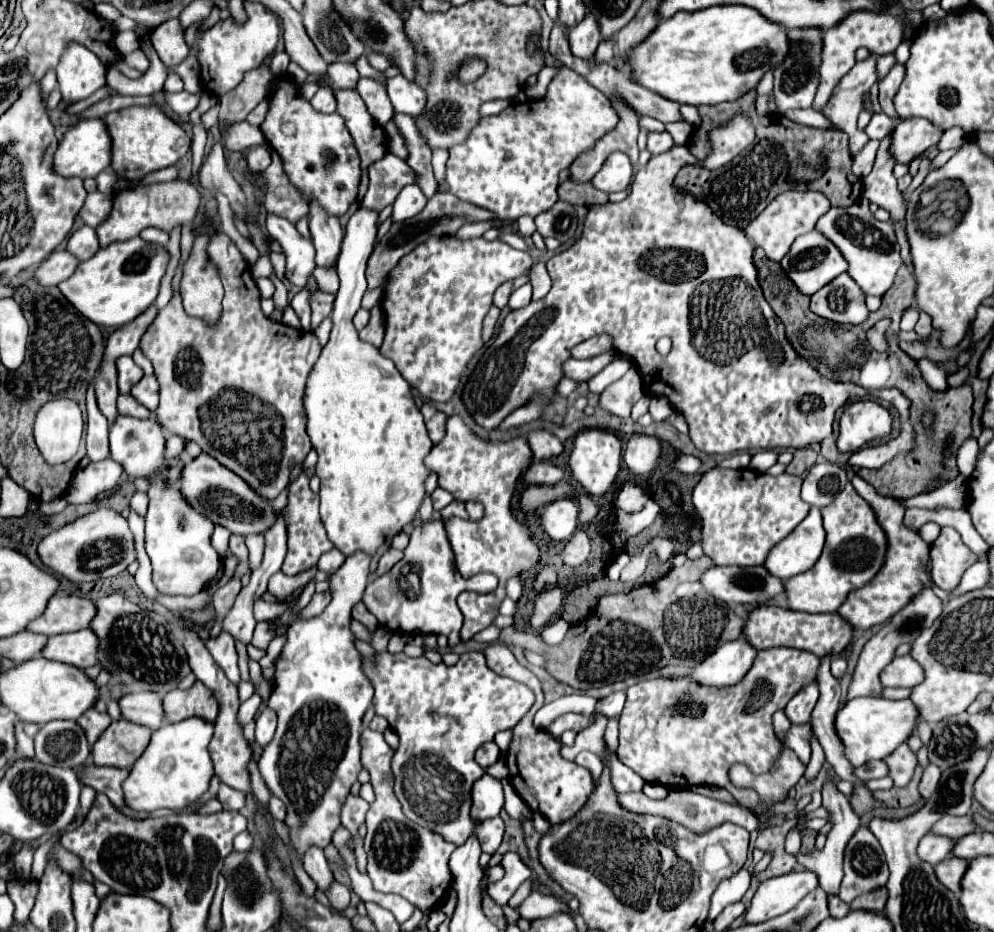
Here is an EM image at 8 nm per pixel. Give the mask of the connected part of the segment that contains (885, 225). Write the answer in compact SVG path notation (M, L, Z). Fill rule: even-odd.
M866 198L856 200L852 206L846 208L830 208L816 224L816 230L820 230L824 236L828 236L838 250L844 254L844 258L850 264L848 274L854 278L854 282L870 296L884 296L888 288L894 284L894 276L898 268L902 266L898 240L894 234L894 228L890 222L878 222L870 212L870 202Z

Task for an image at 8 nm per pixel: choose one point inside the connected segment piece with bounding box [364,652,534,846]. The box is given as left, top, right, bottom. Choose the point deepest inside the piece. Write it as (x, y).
(442, 714)

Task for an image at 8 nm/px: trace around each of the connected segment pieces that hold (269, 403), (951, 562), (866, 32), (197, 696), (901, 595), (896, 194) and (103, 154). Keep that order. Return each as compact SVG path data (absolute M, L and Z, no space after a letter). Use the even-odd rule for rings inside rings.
M225 233L214 234L209 243L208 257L218 268L220 280L226 282L222 316L216 326L190 318L176 294L168 306L158 312L140 340L140 348L152 360L154 374L160 382L160 404L154 410L154 416L170 434L194 440L206 454L214 456L220 464L244 478L260 496L274 500L288 486L292 468L300 464L312 448L306 434L302 394L322 346L314 334L294 330L262 314L260 292L252 280L250 268L236 244Z
M944 526L932 546L934 584L946 592L952 592L960 584L962 574L974 562L978 562L978 556L970 552L970 548L962 542L960 534L954 528Z
M854 12L848 18L844 18L842 24L826 30L822 36L822 60L820 60L820 68L818 68L820 84L818 84L818 92L816 92L812 108L816 112L822 112L822 108L826 108L826 104L830 102L834 88L840 84L842 76L846 76L846 72L850 72L850 68L856 64L856 50L860 46L875 48L875 53L879 56L892 53L902 42L904 30L905 25L900 16L872 14L872 12Z
M194 682L188 690L172 690L164 696L164 710L168 722L180 722L192 716L200 716L206 720L216 720L218 716L218 700L202 682Z
M858 474L850 480L856 492L874 508L878 522L882 524L886 536L888 536L888 554L886 554L886 564L882 570L874 576L872 582L868 582L864 588L850 592L842 608L838 610L840 616L846 616L846 620L858 628L858 630L868 630L874 624L882 624L890 620L898 610L902 610L922 588L932 588L932 578L928 576L928 560L930 560L930 546L918 536L918 532L906 532L906 526L902 524L906 508L899 500L882 496L874 492L866 480L862 480Z
M884 138L878 148L876 164L874 170L864 178L864 196L878 204L880 208L890 212L890 222L892 224L902 224L904 226L904 216L906 216L906 198L898 190L898 182L892 174L892 168L896 160L888 152L890 138Z
M80 120L64 134L54 154L54 168L66 178L70 176L78 176L82 180L96 178L100 172L108 170L110 164L112 164L112 138L108 134L104 120Z

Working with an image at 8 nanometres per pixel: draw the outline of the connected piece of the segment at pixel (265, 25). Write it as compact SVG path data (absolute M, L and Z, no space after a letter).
M246 2L244 4L246 22L238 24L232 16L226 20L220 20L208 30L202 30L202 22L194 22L184 30L184 40L190 50L198 52L198 64L200 64L200 78L204 90L210 90L218 98L226 92L234 90L246 76L246 72L258 68L266 54L270 54L280 36L280 24L278 16L274 12L266 10L264 4Z

